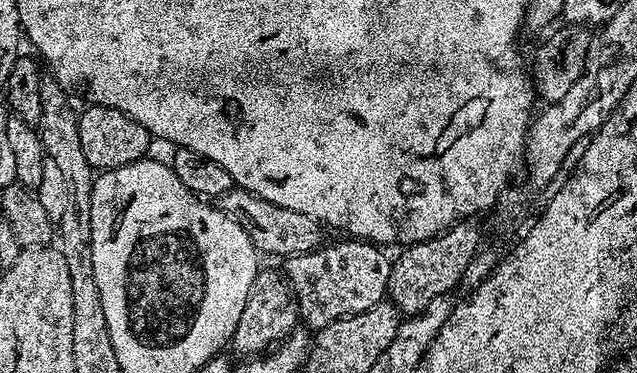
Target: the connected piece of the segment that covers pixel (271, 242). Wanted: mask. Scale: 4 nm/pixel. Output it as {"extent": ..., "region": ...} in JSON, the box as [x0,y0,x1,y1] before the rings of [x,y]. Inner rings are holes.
{"extent":[218,186,322,257],"region":[[[233,186],[232,190],[222,193],[218,206],[222,213],[226,213],[226,217],[230,217],[230,221],[242,225],[257,252],[287,257],[314,251],[321,246],[322,224],[314,217],[306,217],[306,213],[294,213],[294,209],[282,209],[282,205],[274,205],[274,201],[266,201],[241,187]]]}

